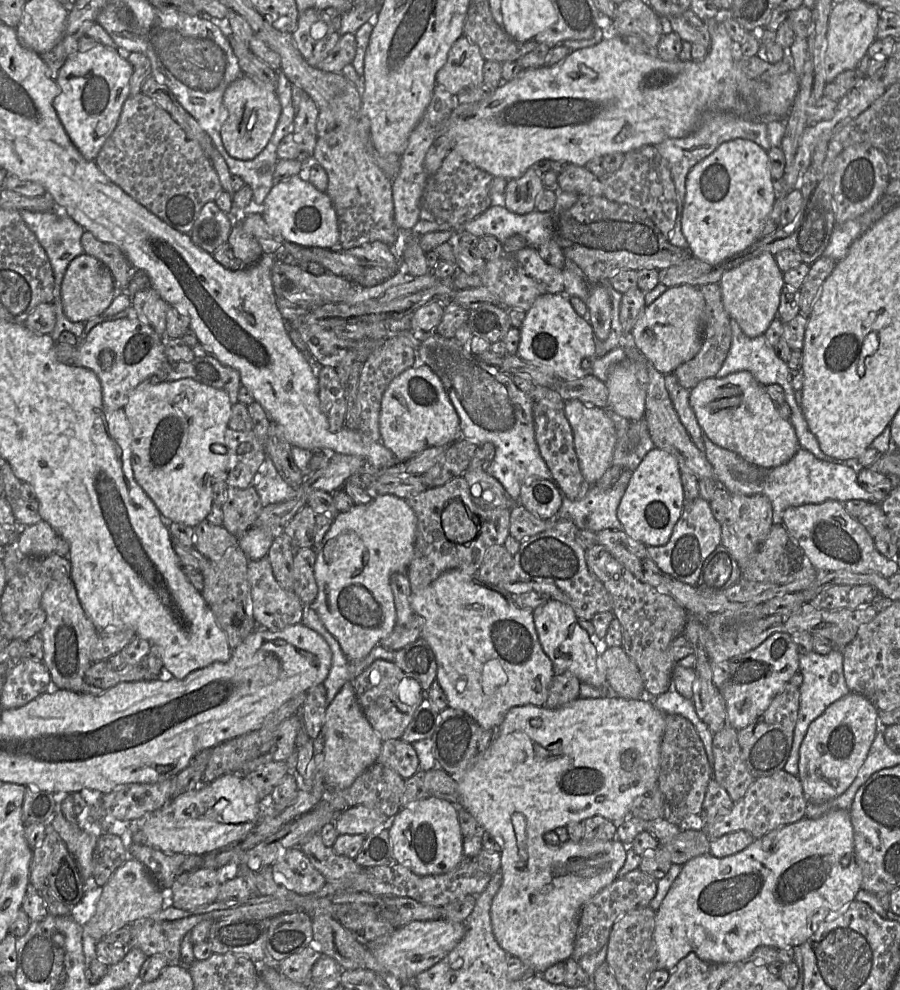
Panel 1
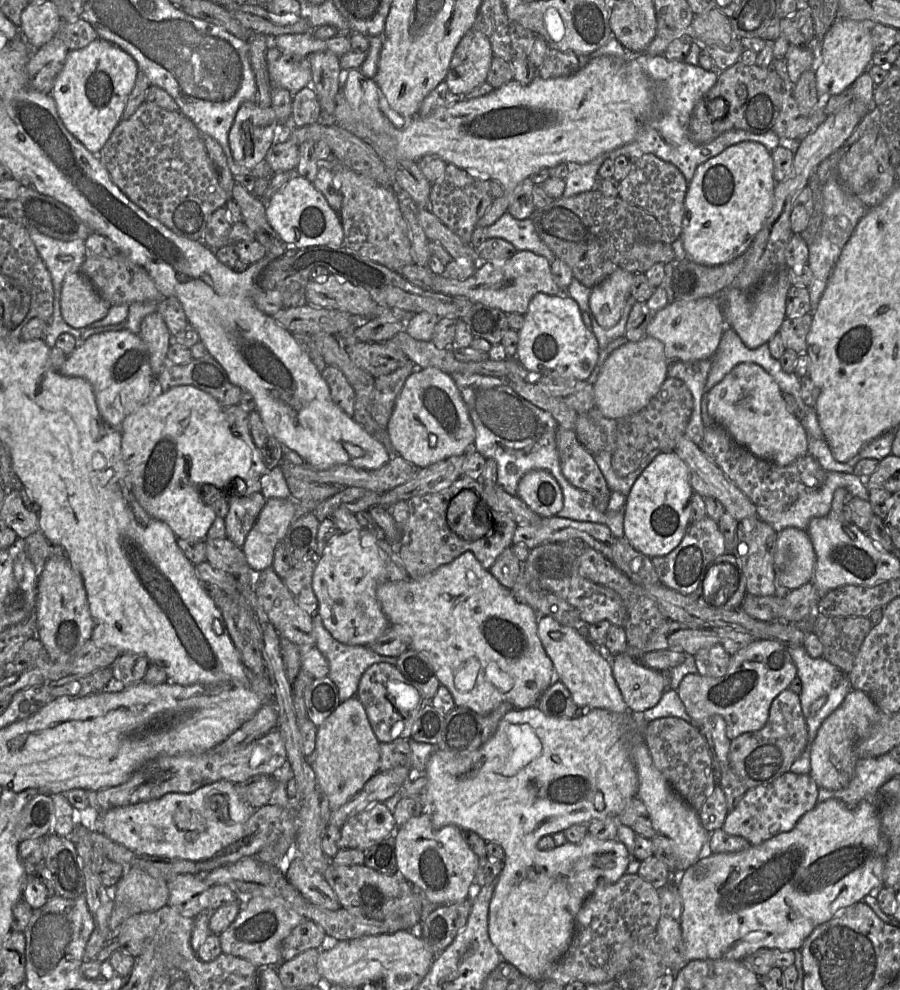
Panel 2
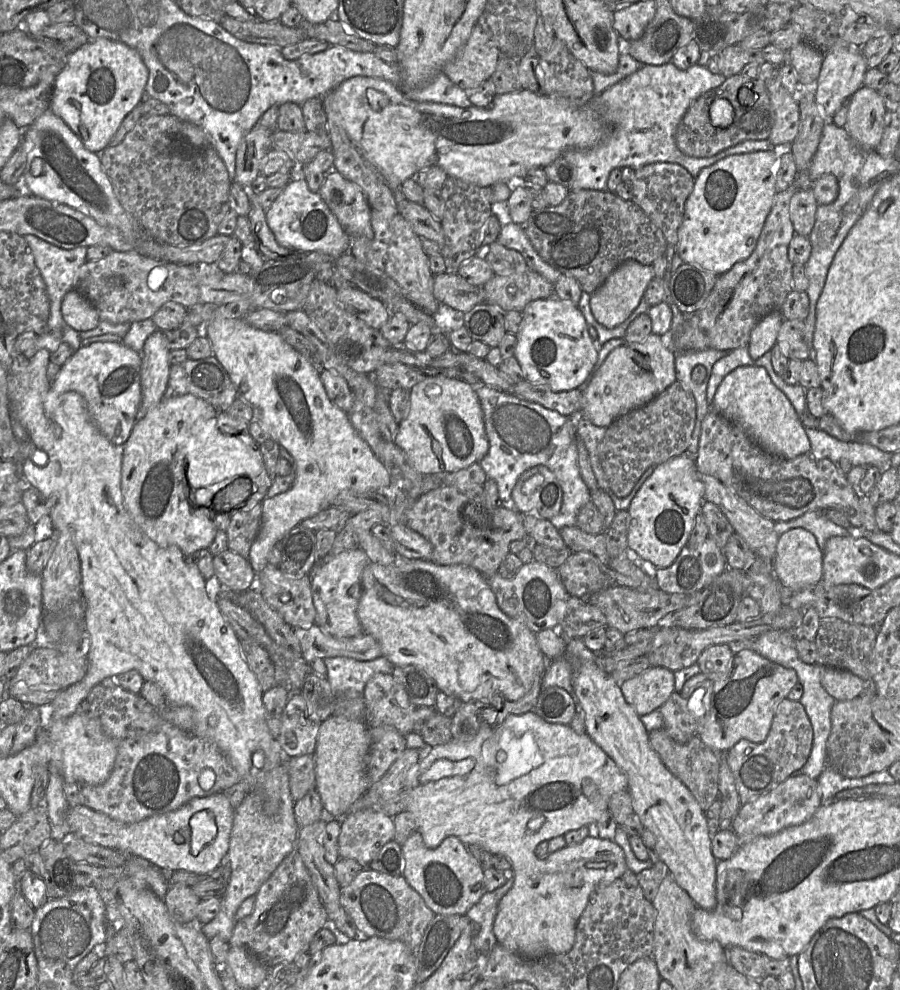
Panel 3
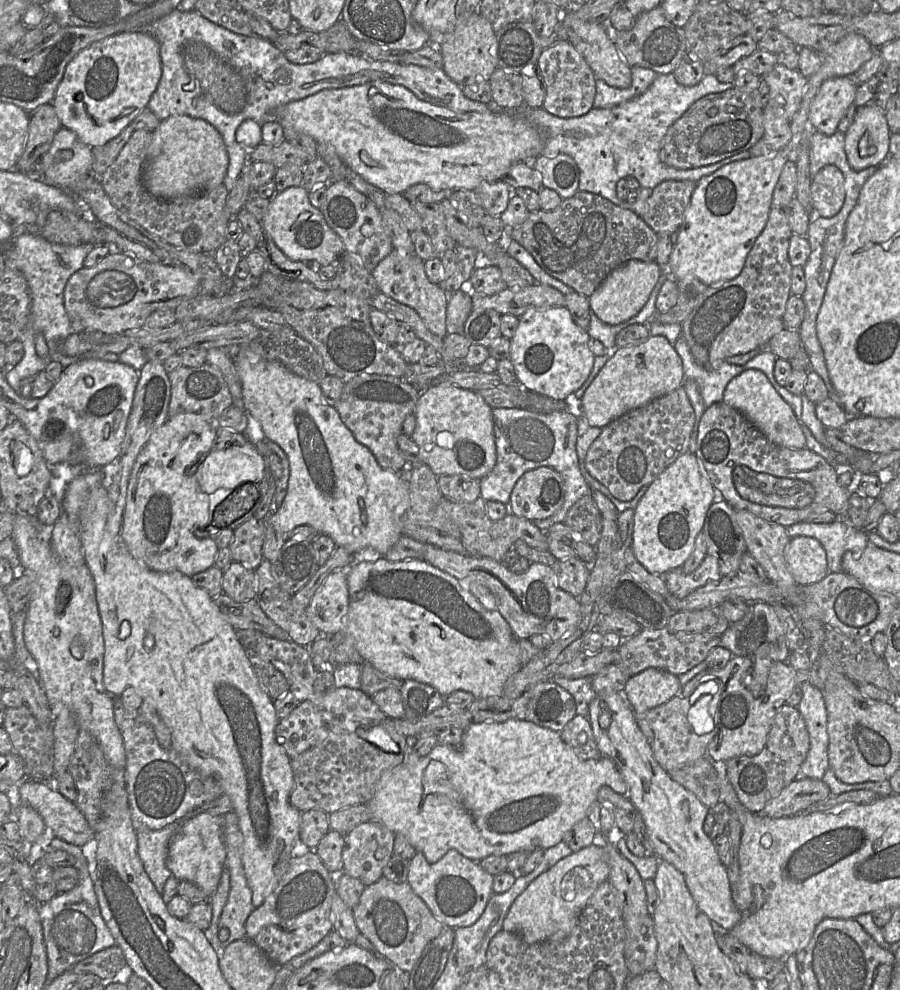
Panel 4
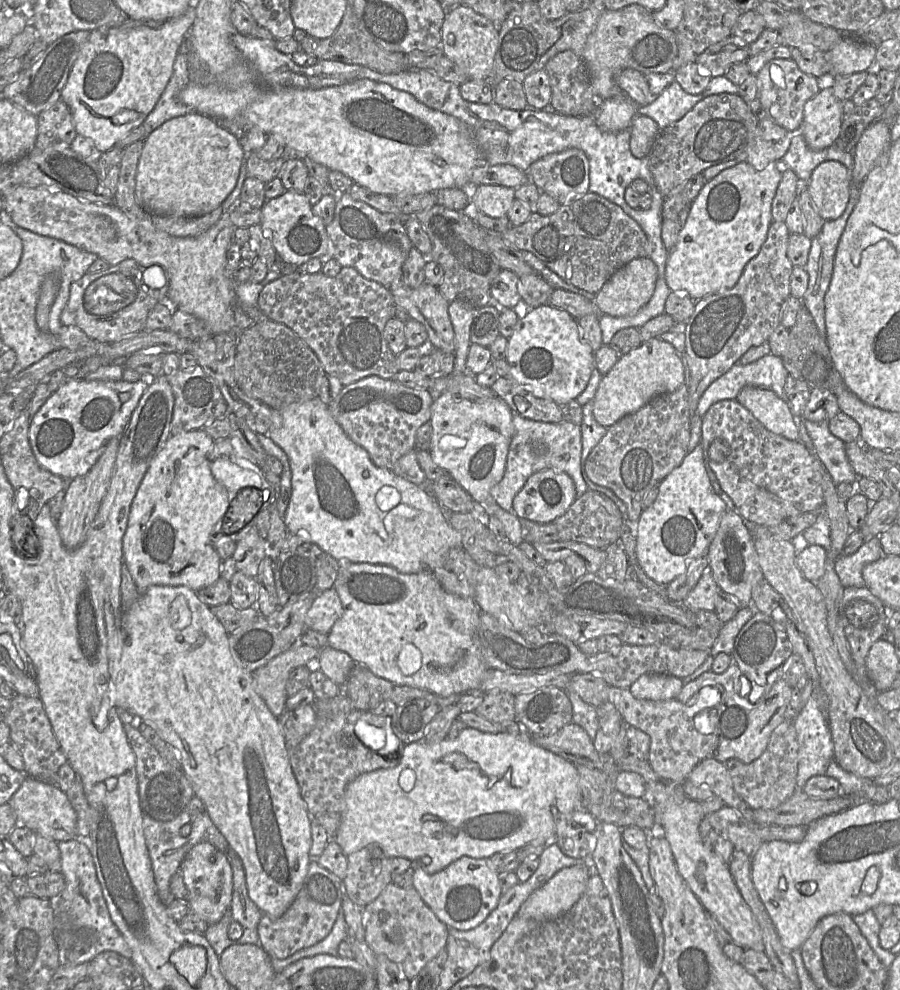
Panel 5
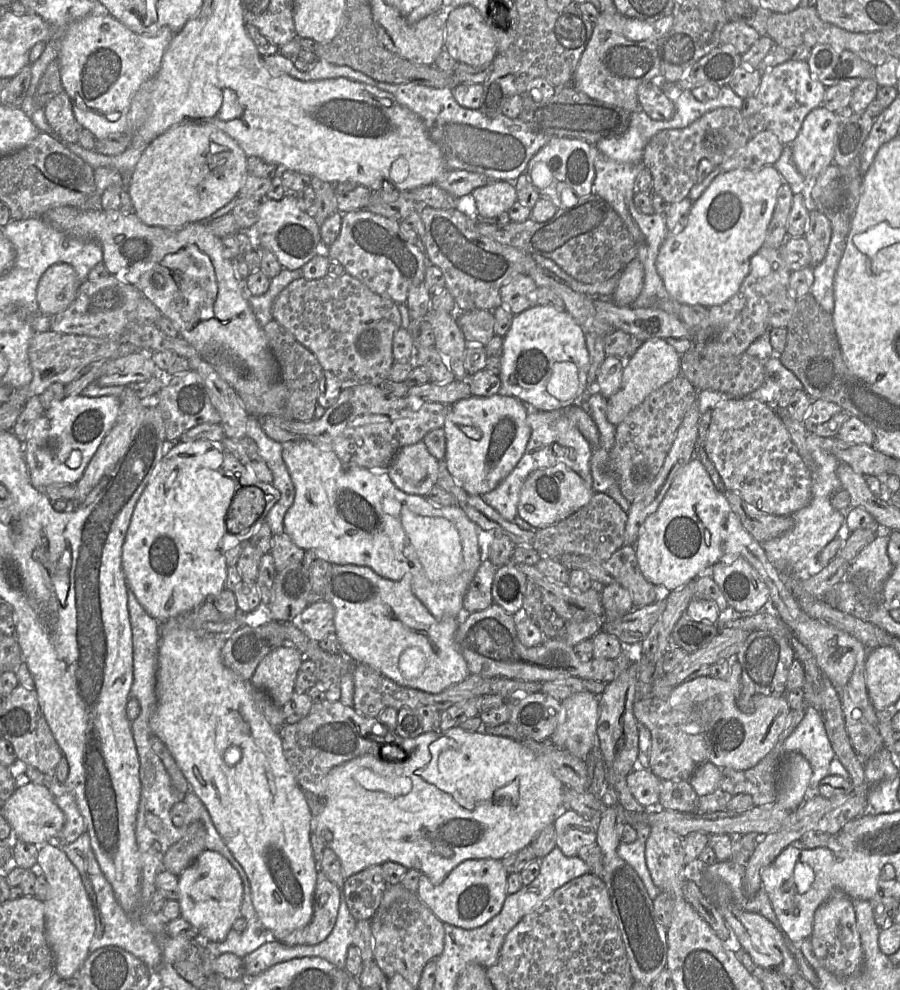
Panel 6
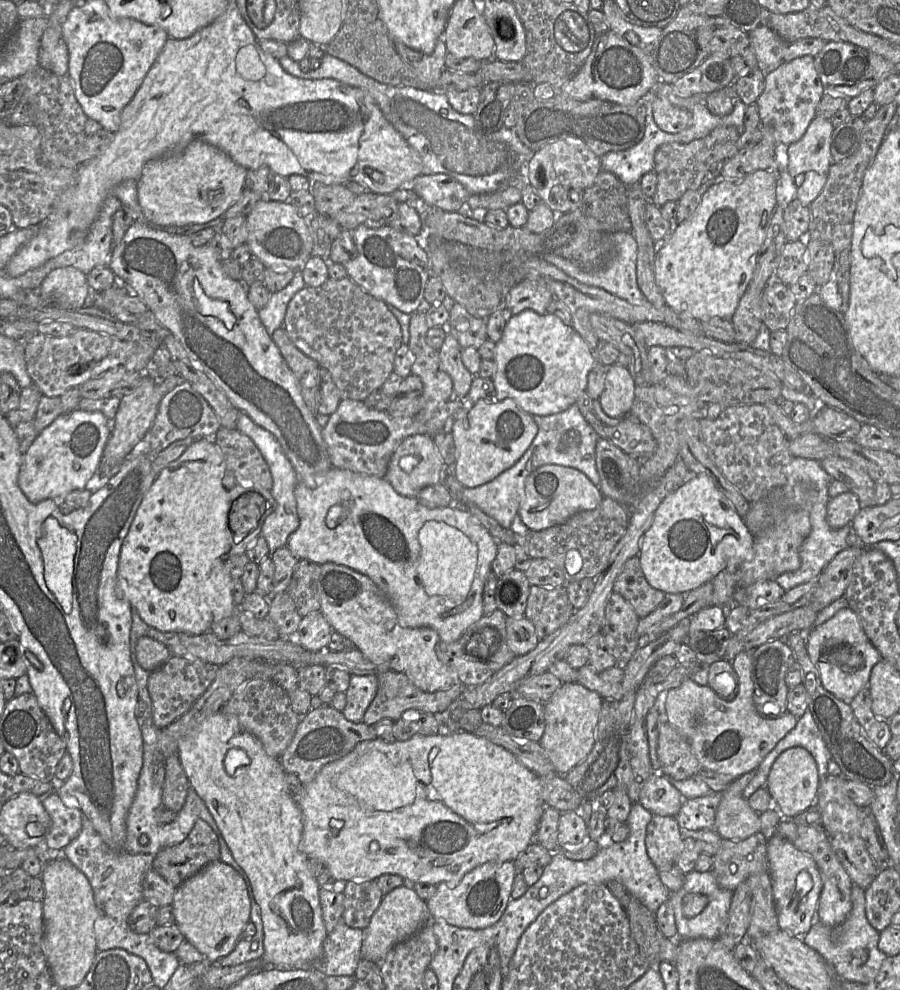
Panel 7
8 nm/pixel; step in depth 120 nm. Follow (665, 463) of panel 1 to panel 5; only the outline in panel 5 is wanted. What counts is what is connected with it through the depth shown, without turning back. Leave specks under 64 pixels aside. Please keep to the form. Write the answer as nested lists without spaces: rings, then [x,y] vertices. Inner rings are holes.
[[[702,444],[659,484],[654,503],[641,512],[637,523],[636,560],[646,575],[661,585],[686,572],[693,560],[707,554],[728,505],[714,491],[704,466]]]

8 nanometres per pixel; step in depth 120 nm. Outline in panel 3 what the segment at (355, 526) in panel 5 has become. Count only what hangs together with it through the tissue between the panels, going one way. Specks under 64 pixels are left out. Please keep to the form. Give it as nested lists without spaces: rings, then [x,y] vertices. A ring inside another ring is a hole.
[[[214,318],[205,324],[202,331],[211,343],[213,355],[228,373],[237,397],[252,406],[251,421],[259,422],[273,440],[289,451],[296,463],[292,487],[274,497],[267,496],[262,501],[261,525],[248,557],[253,570],[258,574],[269,563],[269,554],[275,544],[281,542],[303,520],[333,506],[334,500],[342,491],[362,493],[390,486],[391,474],[384,462],[355,430],[348,414],[328,398],[320,374],[306,358],[287,344],[279,333],[256,329],[243,318]]]

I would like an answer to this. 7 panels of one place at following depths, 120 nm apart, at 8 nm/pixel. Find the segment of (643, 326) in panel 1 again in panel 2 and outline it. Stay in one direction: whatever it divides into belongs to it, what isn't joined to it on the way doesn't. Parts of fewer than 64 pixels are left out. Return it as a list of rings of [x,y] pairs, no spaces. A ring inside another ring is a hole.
[[[711,296],[693,301],[674,300],[667,304],[652,317],[646,335],[663,343],[667,360],[694,362],[713,357],[725,329],[721,304],[717,296]]]

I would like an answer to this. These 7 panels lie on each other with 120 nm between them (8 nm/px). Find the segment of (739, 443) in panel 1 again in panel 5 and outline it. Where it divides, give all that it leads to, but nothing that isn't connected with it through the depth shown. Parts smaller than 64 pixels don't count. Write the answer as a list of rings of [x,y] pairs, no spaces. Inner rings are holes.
[[[744,387],[736,401],[770,432],[791,441],[799,440],[799,430],[789,405],[773,391],[756,387]]]

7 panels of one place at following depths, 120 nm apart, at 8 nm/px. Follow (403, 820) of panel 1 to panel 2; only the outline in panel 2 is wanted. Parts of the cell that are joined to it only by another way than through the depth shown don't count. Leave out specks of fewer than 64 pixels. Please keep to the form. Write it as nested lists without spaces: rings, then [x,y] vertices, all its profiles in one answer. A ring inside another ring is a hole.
[[[423,812],[397,827],[395,851],[397,873],[422,892],[431,903],[449,905],[469,899],[473,905],[481,888],[475,882],[480,858],[470,849],[458,826],[447,825],[436,829],[430,814]]]

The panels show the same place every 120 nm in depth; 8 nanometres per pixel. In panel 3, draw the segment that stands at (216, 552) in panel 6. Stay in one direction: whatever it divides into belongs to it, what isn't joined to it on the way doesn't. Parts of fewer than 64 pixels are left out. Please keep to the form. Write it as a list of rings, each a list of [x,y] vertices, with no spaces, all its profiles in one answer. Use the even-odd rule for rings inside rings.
[[[192,394],[163,398],[135,422],[123,447],[121,490],[129,517],[157,545],[177,546],[185,554],[208,549],[213,542],[217,529],[208,507],[213,507],[216,493],[234,477],[247,477],[253,484],[252,494],[241,509],[262,503],[271,485],[261,451],[250,435],[249,423],[231,417],[226,411],[218,412],[211,404]]]

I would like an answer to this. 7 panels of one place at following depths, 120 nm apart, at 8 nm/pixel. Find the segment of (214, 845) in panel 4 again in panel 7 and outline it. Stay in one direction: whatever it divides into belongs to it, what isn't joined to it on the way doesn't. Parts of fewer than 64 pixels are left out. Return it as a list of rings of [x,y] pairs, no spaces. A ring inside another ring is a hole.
[[[217,860],[208,863],[199,872],[176,888],[171,904],[178,927],[185,940],[191,943],[211,963],[230,954],[240,940],[244,927],[250,922],[251,901],[246,883],[230,865]]]

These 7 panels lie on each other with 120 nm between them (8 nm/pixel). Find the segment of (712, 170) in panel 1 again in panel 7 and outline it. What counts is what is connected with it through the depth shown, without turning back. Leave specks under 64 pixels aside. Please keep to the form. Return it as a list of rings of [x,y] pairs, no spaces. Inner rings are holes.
[[[757,170],[744,179],[726,178],[710,186],[702,195],[696,211],[687,220],[677,224],[668,240],[658,243],[654,264],[655,282],[667,305],[675,312],[688,314],[699,321],[707,321],[712,317],[731,320],[752,281],[757,255],[777,206],[777,183],[775,172]]]

